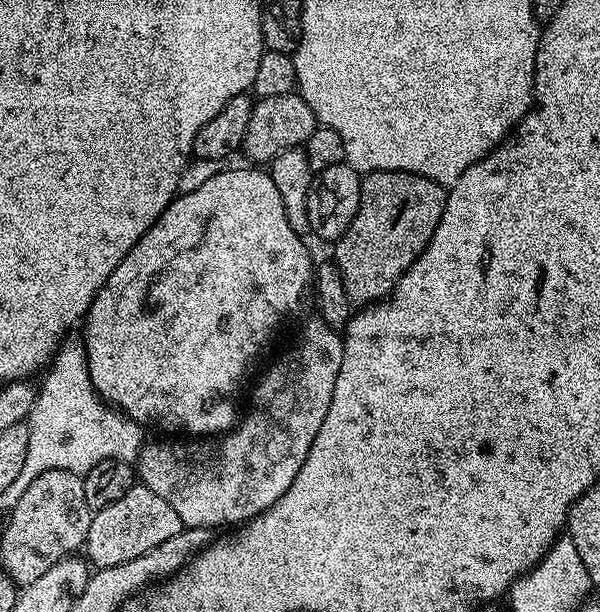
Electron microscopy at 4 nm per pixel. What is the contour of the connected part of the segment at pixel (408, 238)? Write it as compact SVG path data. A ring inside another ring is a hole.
M368 171L362 176L361 201L357 205L357 213L346 233L333 243L333 262L352 304L370 305L390 295L399 283L399 278L414 265L417 257L429 245L441 221L446 200L447 191L442 185L420 175L404 171Z

